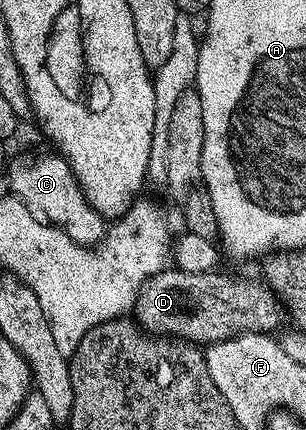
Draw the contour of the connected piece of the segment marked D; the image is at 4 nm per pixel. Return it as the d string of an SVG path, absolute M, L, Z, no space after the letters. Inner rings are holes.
M164 269L157 272L137 293L133 308L135 322L149 335L185 339L196 345L210 345L244 332L275 333L283 319L285 323L283 302L266 282L219 274L218 270L185 273Z

